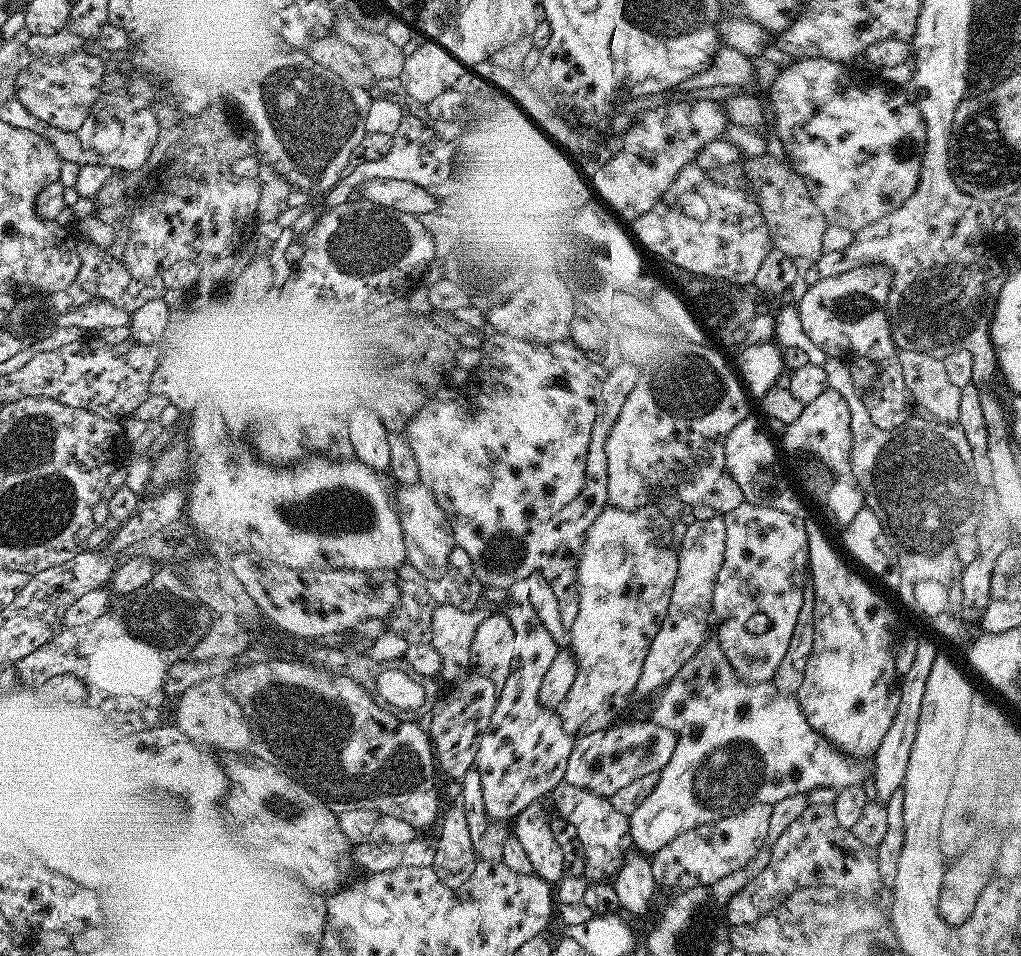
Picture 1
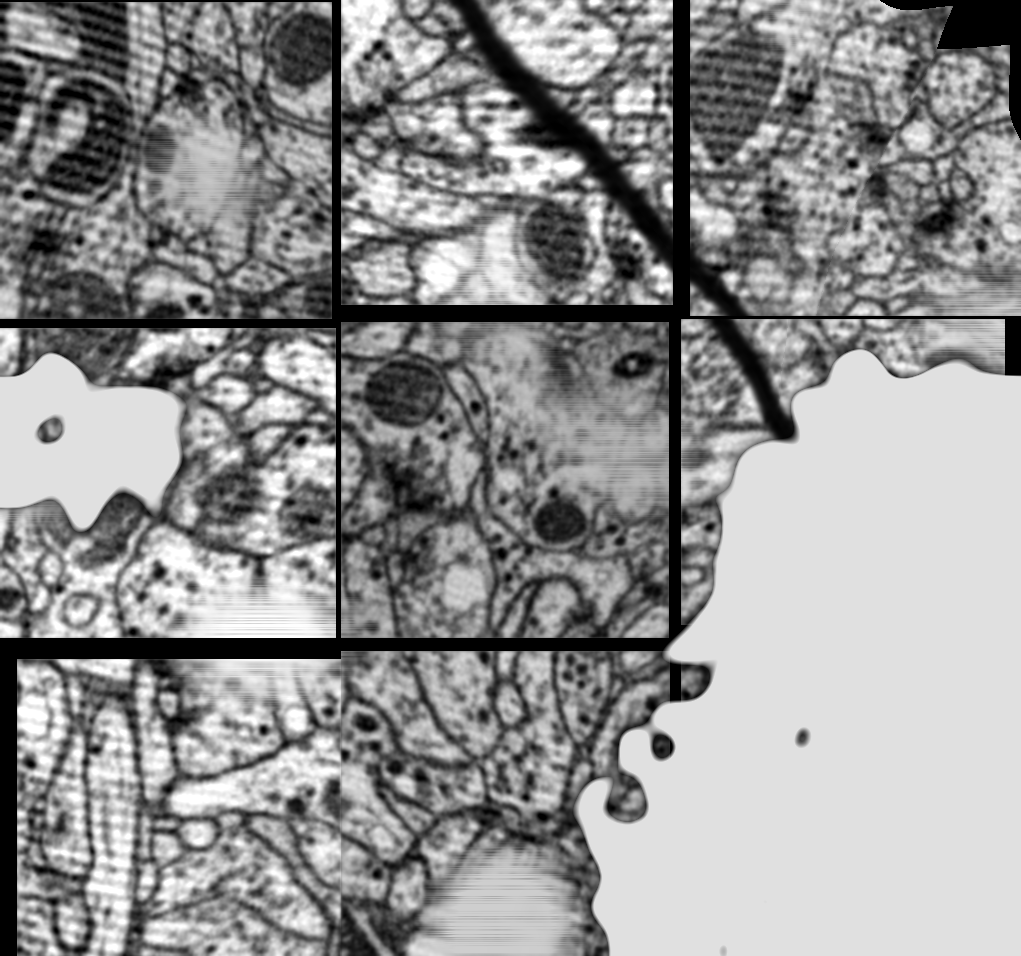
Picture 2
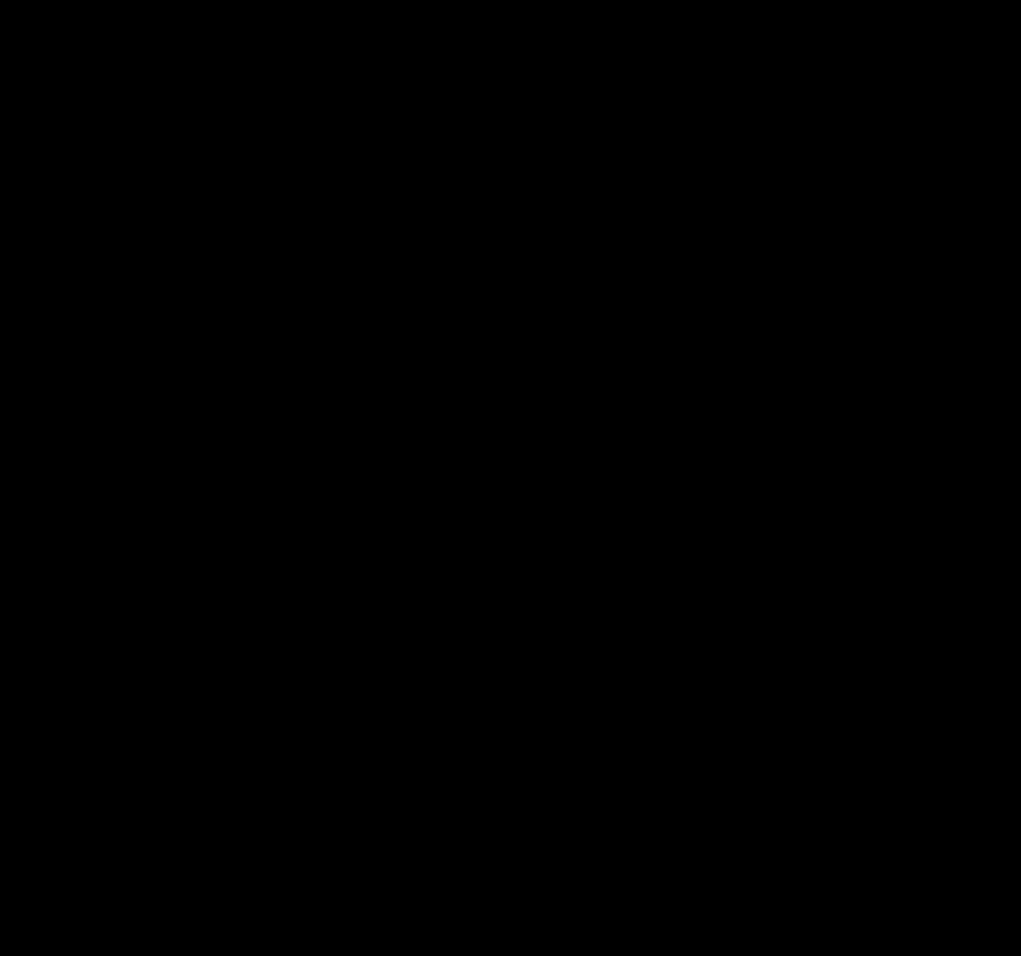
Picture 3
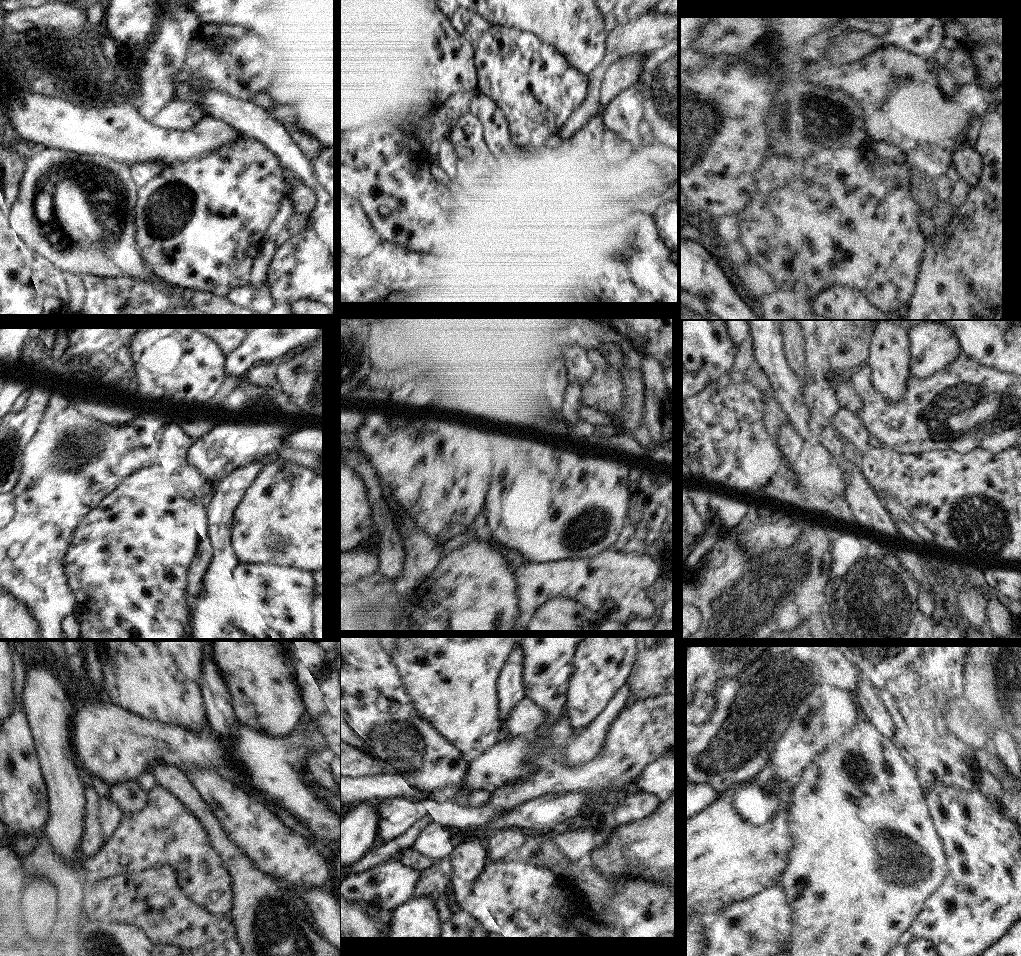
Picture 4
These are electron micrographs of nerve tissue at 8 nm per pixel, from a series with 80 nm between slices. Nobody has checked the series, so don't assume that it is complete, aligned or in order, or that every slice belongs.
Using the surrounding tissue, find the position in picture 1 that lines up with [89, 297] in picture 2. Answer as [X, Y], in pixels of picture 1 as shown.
[931, 284]

